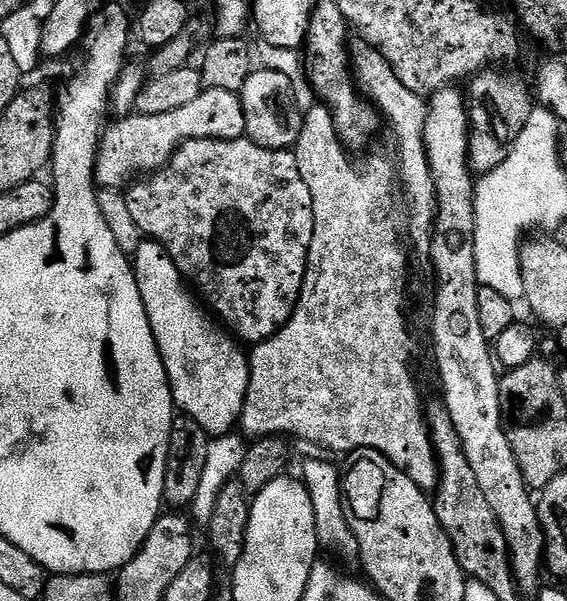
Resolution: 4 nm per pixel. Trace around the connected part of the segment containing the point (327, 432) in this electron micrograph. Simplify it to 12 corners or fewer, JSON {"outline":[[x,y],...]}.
{"outline":[[326,106],[293,149],[305,282],[239,424],[431,494],[395,168]]}

